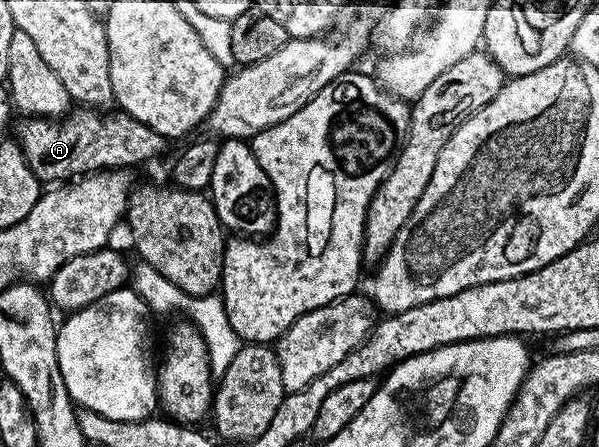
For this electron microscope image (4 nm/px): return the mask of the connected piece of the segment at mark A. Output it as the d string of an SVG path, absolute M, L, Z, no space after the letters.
M75 108L58 120L30 116L22 119L17 141L40 183L63 184L108 168L136 168L142 162L161 157L169 146L165 136L153 132L153 128L133 116L116 112L99 119L95 114L98 113L91 108Z

